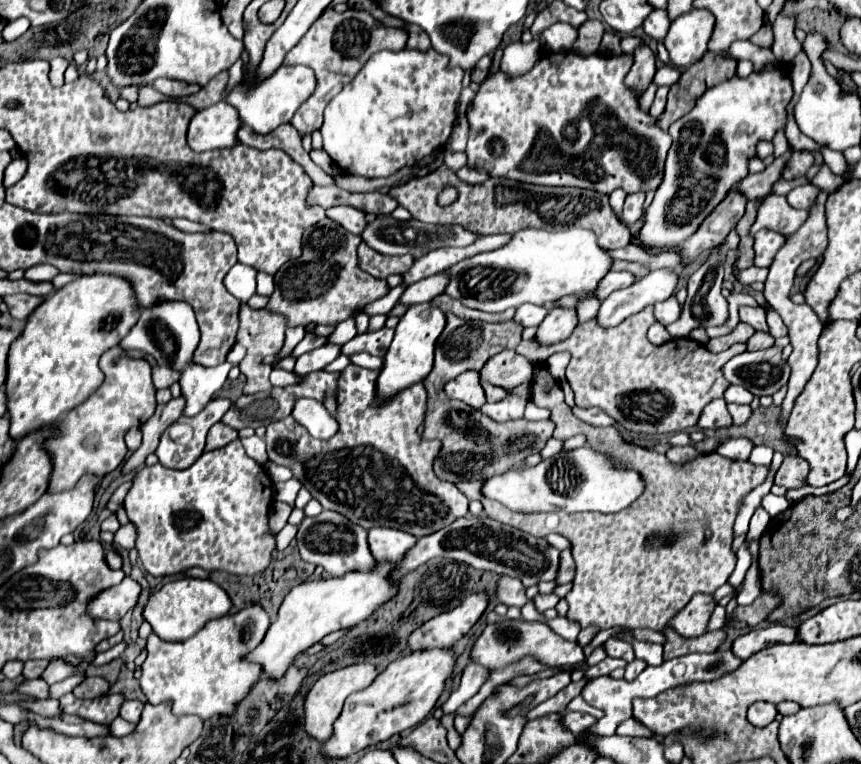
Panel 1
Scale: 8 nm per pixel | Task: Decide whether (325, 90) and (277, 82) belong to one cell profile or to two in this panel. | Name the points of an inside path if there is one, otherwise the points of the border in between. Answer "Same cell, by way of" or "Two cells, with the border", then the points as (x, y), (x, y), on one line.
Two cells, with the border (282, 65), (306, 66), (313, 70), (314, 79), (316, 79), (313, 95), (308, 100), (305, 100), (305, 103), (301, 104), (301, 107), (295, 113)

